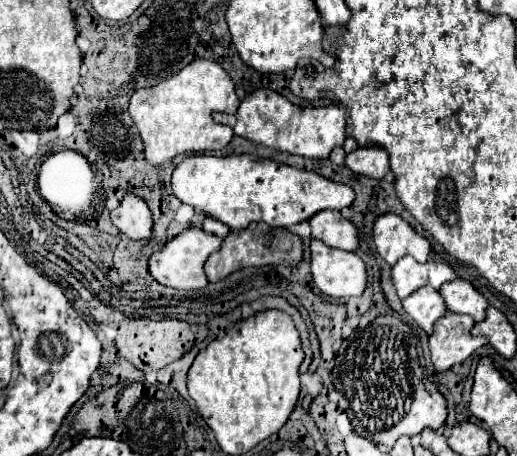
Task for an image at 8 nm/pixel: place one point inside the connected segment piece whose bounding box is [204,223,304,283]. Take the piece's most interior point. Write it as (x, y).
(257, 245)

